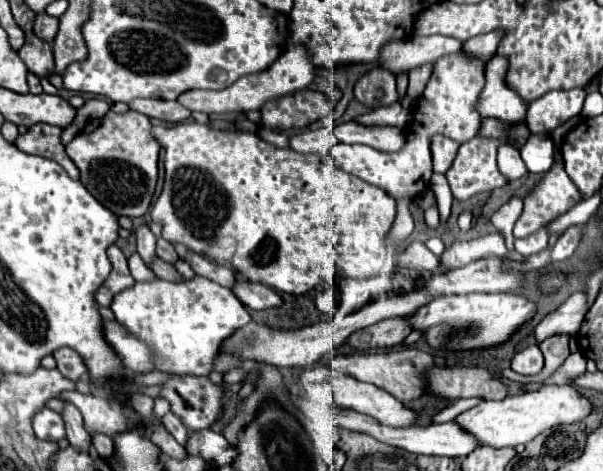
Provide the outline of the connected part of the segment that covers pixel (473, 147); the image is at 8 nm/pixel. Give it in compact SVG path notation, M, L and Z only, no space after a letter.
M472 138L460 146L452 166L446 172L454 198L466 200L478 192L488 192L506 184L496 164L496 150L502 144L508 142Z

